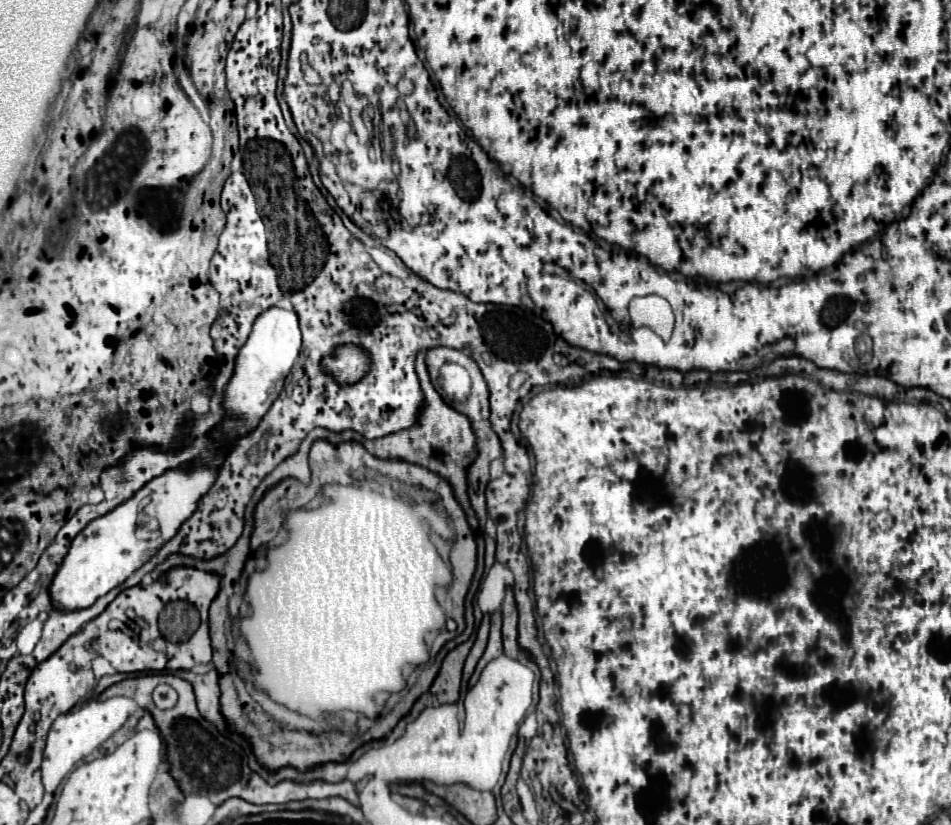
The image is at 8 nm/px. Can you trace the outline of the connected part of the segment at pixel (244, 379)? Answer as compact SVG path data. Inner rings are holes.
M272 307L256 319L248 341L238 351L236 373L232 375L232 381L228 381L224 389L224 413L226 413L224 425L222 429L214 429L210 433L212 439L228 443L256 429L264 413L272 407L272 403L280 395L284 379L290 373L300 353L300 347L302 347L302 335L300 335L298 317L294 311ZM226 431L230 431L230 435Z

